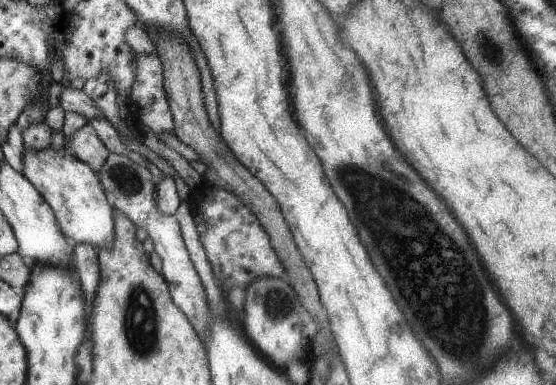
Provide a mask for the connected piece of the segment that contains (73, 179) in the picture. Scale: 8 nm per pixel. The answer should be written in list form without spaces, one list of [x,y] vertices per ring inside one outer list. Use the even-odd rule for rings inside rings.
[[[25,146],[22,149],[22,170],[24,178],[33,185],[37,193],[41,195],[48,206],[53,210],[55,221],[58,223],[62,234],[73,244],[81,242],[90,243],[95,249],[99,246],[110,246],[112,244],[113,222],[111,213],[113,207],[105,200],[105,191],[99,183],[99,178],[94,171],[82,161],[79,161],[75,155],[65,152],[62,149],[53,150],[49,147],[42,150],[32,150]]]

